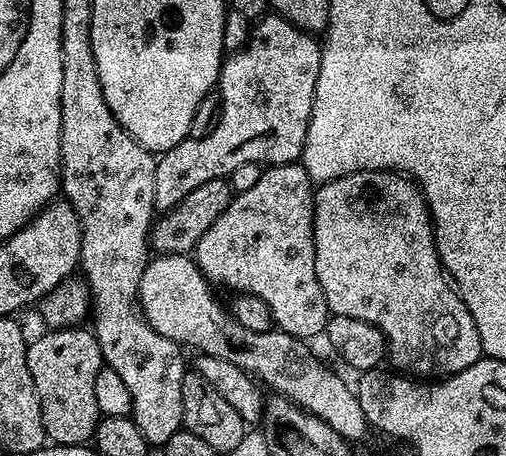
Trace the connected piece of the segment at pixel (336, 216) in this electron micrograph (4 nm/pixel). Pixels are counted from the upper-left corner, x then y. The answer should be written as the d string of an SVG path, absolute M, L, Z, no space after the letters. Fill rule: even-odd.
M370 169L357 171L332 181L322 182L315 189L315 270L321 283L321 291L327 300L328 310L334 315L349 315L349 319L365 319L373 323L385 335L387 340L387 357L396 365L396 370L407 375L418 375L423 379L442 379L453 373L465 371L484 356L481 339L477 335L477 323L469 315L469 307L453 288L443 264L439 262L439 252L435 246L435 227L431 224L431 212L427 210L427 201L412 178L389 169Z

